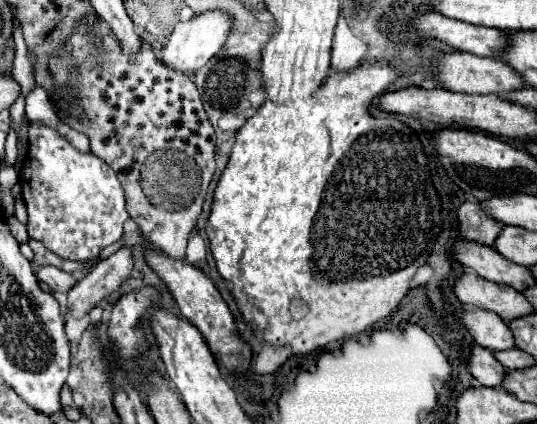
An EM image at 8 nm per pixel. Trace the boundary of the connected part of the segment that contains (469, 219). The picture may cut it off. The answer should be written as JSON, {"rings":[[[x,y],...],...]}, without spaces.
{"rings":[[[466,201],[458,209],[460,219],[460,233],[476,243],[482,245],[494,245],[496,237],[500,235],[504,223],[492,219],[478,201]]]}

